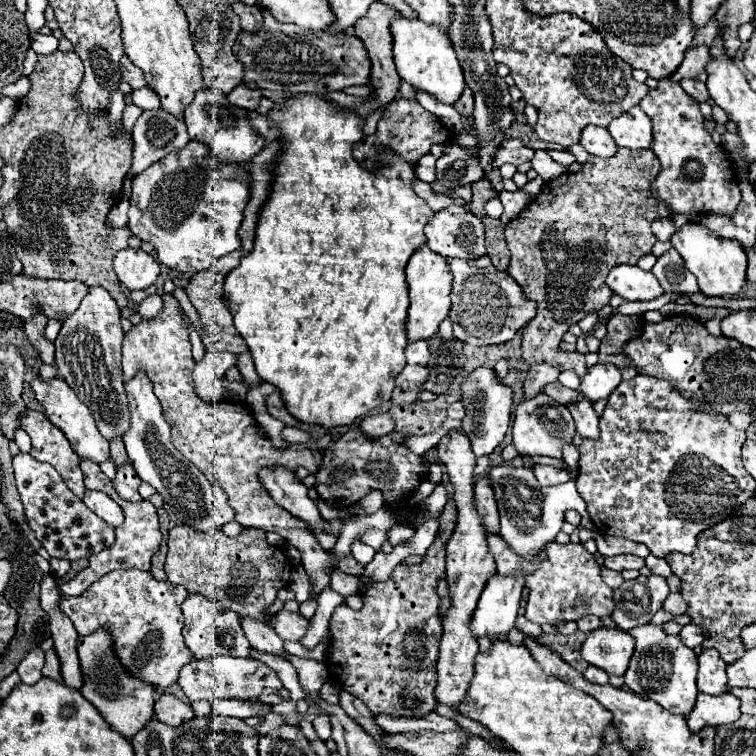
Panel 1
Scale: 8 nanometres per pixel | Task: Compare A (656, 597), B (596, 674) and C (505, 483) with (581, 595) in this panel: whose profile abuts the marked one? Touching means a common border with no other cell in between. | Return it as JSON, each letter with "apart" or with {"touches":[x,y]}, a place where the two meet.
{"A":{"touches":[613,601]},"B":"apart","C":{"touches":[517,555]}}

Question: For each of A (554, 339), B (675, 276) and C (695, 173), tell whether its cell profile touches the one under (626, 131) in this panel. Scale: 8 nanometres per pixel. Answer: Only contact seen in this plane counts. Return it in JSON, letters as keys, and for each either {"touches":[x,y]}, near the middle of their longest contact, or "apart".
{"A":{"touches":[634,149]},"B":"apart","C":{"touches":[650,122]}}

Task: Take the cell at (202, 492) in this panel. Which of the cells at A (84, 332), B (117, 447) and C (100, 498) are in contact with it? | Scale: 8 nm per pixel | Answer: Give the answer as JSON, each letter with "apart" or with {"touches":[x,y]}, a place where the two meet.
{"A":{"touches":[127,408]},"B":{"touches":[125,450]},"C":"apart"}

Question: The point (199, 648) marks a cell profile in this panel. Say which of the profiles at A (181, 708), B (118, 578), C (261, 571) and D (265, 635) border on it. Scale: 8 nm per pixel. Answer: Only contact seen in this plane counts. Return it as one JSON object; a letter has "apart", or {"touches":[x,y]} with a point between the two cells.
{"A":"apart","B":{"touches":[183,626]},"C":{"touches":[217,601]},"D":{"touches":[244,632]}}

